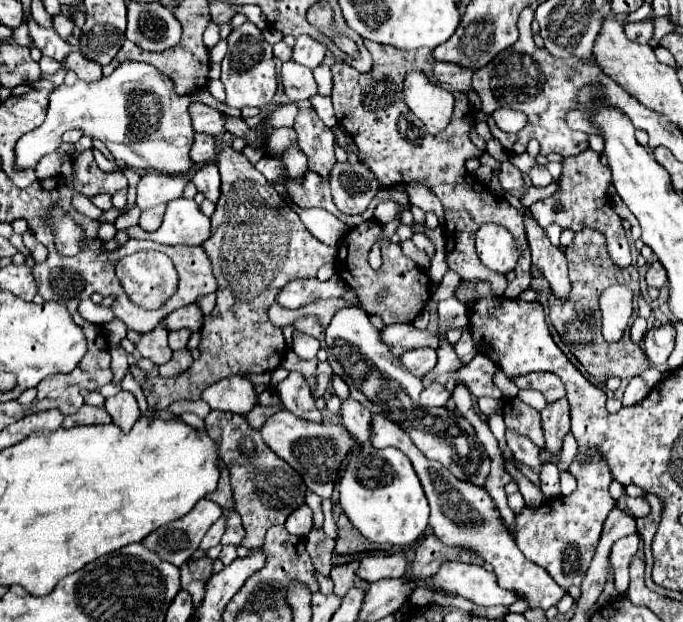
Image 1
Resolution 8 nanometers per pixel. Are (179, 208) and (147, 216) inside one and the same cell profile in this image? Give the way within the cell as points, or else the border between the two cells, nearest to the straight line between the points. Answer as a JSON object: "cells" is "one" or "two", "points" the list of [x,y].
{"cells":"two","points":[[138,225],[146,232],[153,233],[157,231],[161,227],[167,204]]}

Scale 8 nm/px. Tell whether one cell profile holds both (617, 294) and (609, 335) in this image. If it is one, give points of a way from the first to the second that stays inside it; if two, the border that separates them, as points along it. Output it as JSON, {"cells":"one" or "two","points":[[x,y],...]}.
{"cells":"one","points":[[611,315]]}

